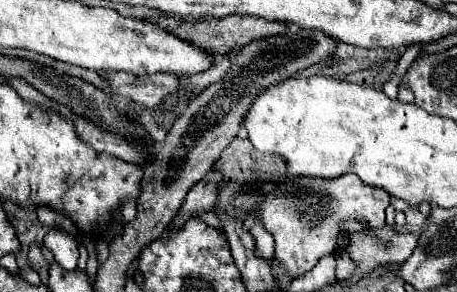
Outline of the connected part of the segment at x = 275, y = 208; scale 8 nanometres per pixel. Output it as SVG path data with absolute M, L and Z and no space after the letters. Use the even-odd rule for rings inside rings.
M346 173L338 179L326 181L298 179L298 183L286 183L286 179L282 179L280 183L264 183L256 185L254 189L262 195L262 199L238 197L234 205L252 209L262 217L264 227L276 239L274 257L278 257L292 275L302 275L304 271L310 271L320 257L334 253L340 221L354 219L370 227L384 227L384 211L392 199L390 193L362 183L362 179L358 179L354 173ZM320 209L322 213L328 213L336 219L320 219Z

